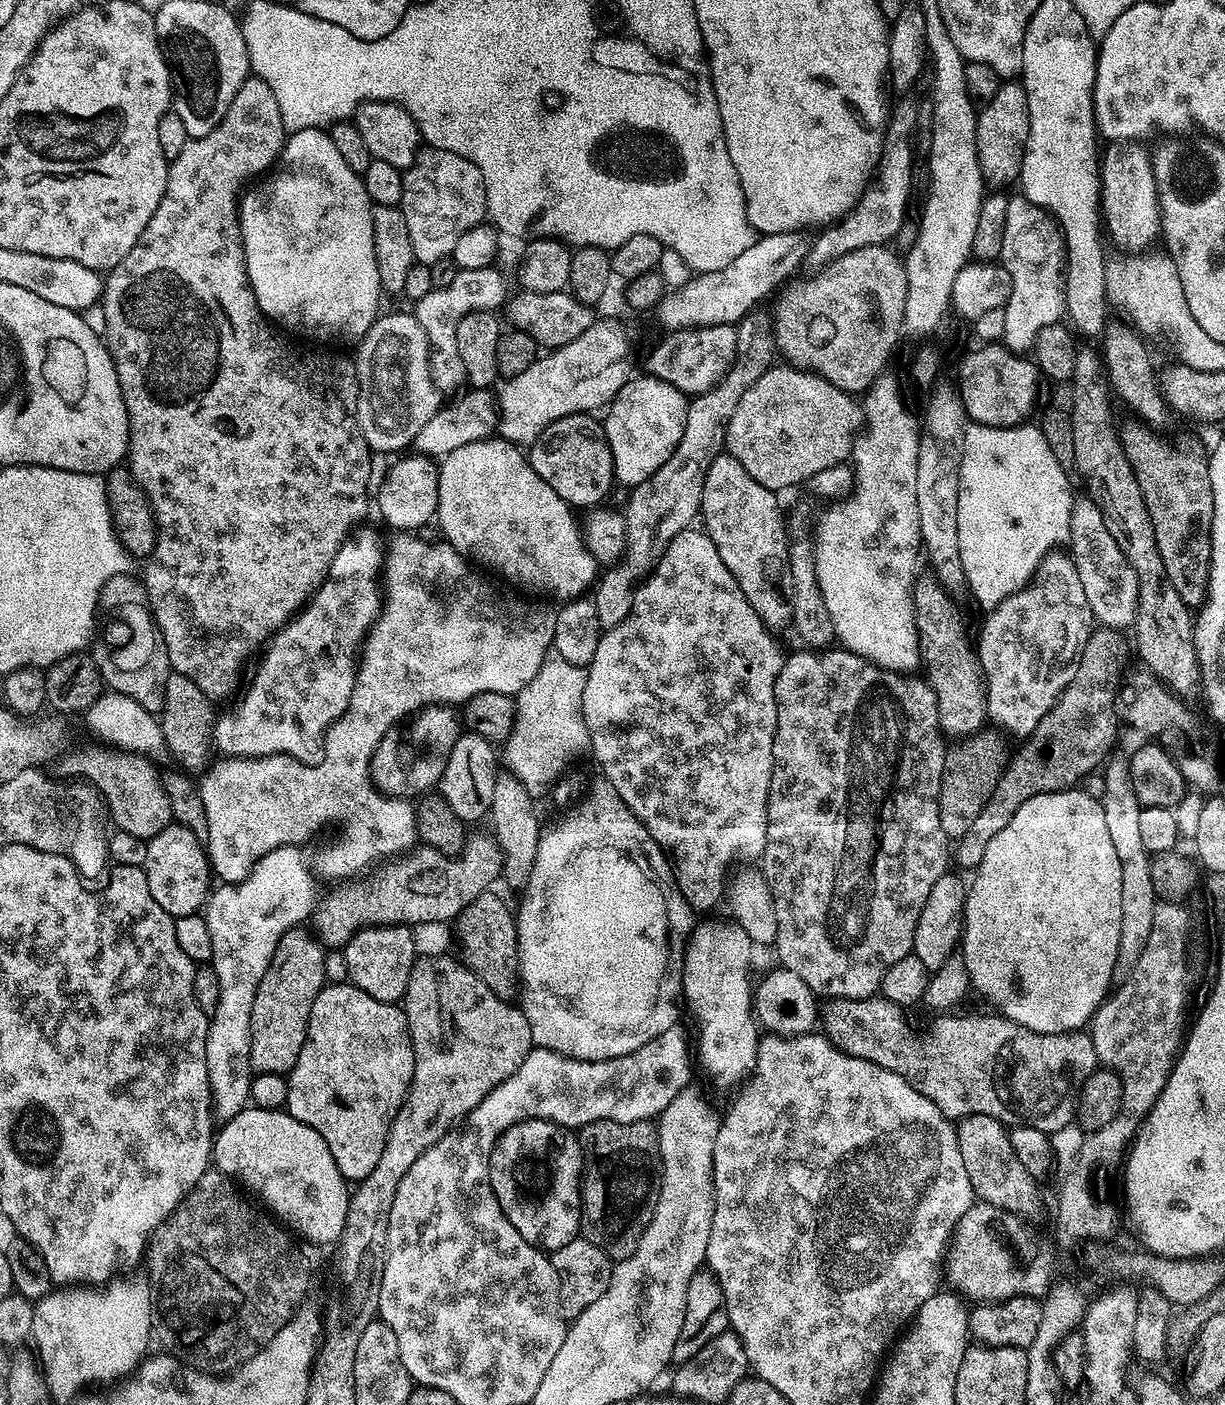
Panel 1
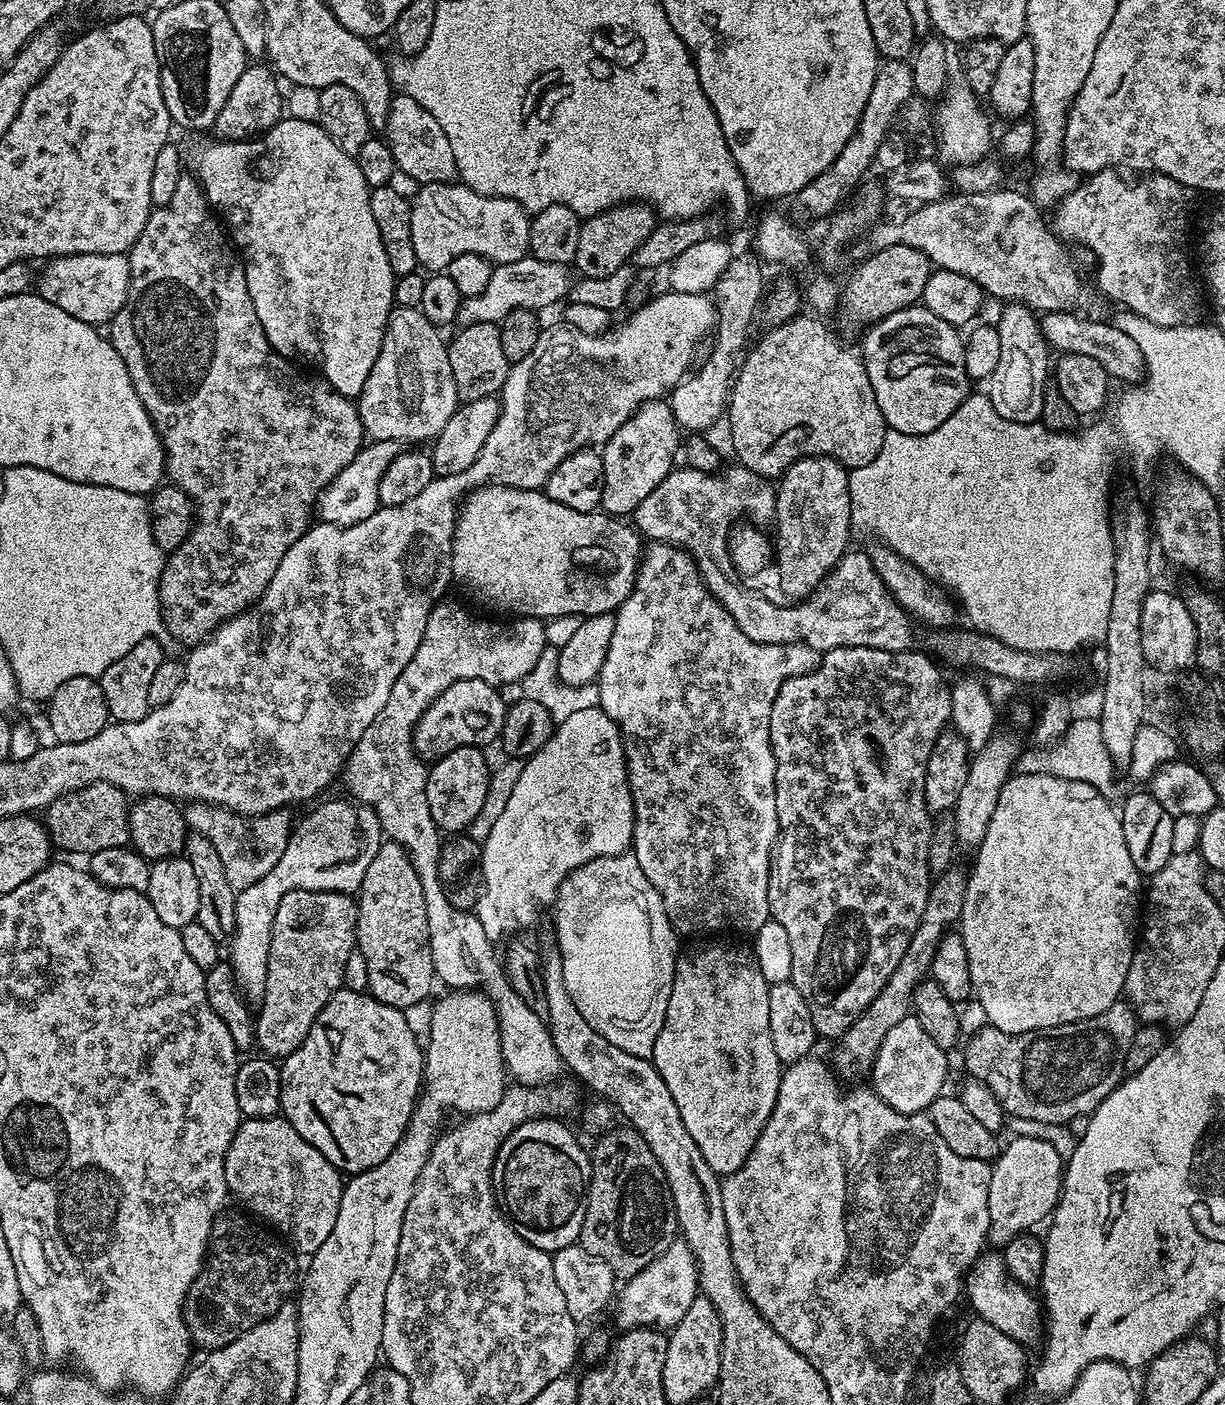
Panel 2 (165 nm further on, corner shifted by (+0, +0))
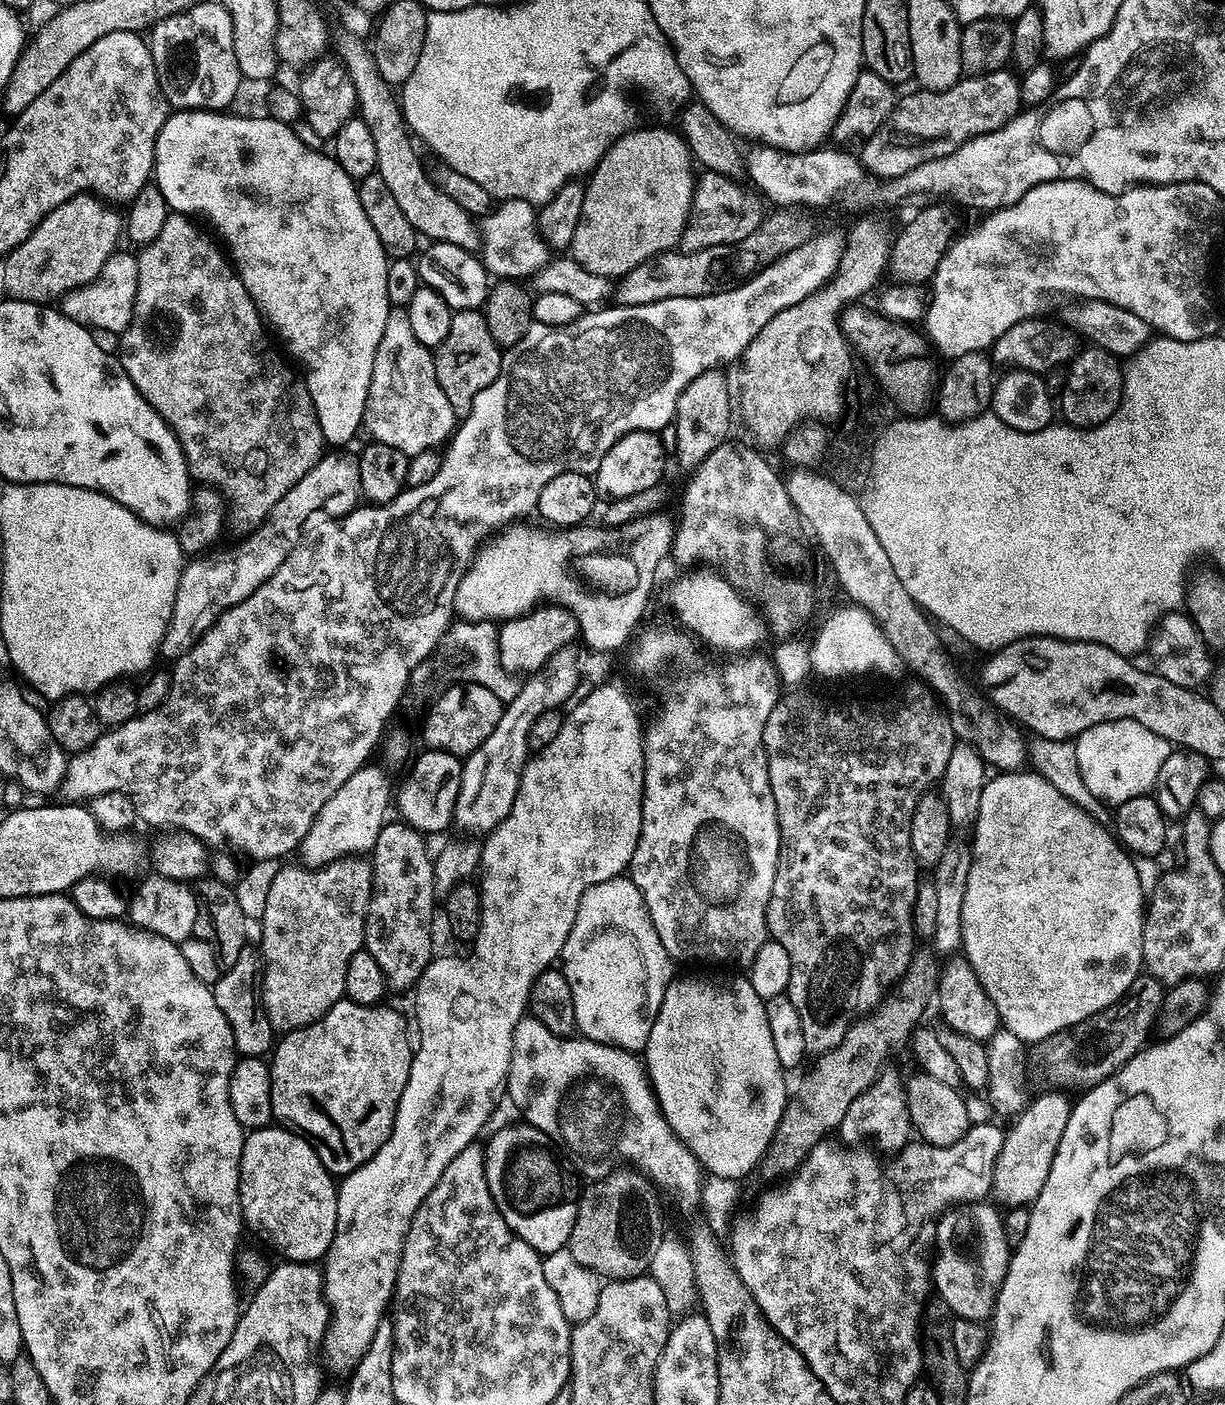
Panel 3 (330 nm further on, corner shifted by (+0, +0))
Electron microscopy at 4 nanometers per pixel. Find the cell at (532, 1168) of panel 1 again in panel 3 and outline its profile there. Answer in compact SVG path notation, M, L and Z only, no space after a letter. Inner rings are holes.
M517 1122L509 1128L498 1129L488 1144L483 1145L483 1150L486 1182L502 1218L506 1218L506 1226L538 1253L567 1248L570 1230L574 1230L576 1221L578 1188L556 1161L546 1137L537 1128Z

